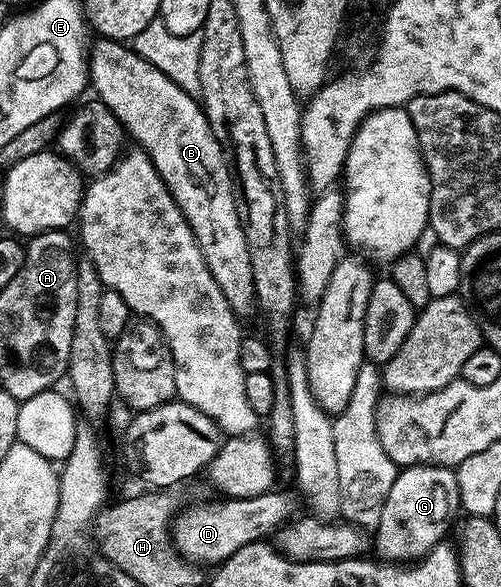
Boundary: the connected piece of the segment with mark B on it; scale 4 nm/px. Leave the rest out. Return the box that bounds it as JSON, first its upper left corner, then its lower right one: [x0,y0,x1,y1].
[89,37,257,316]

